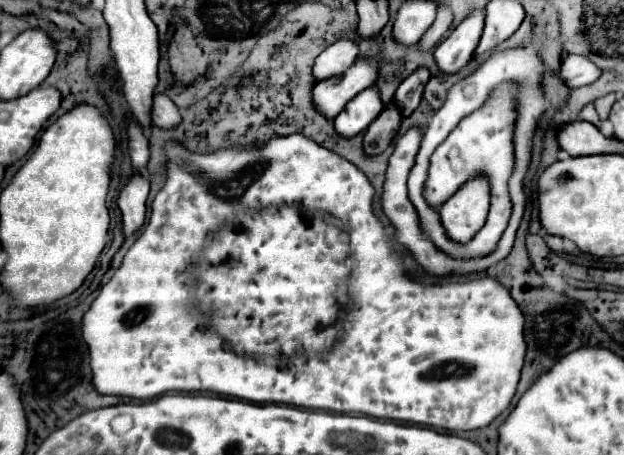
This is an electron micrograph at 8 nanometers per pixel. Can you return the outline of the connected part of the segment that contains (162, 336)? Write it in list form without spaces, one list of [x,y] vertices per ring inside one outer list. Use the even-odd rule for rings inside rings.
[[[301,133],[277,137],[263,149],[221,149],[209,155],[195,155],[173,141],[165,145],[165,151],[169,155],[167,181],[155,197],[157,201],[155,207],[151,207],[147,227],[131,247],[131,263],[121,263],[83,317],[83,337],[91,351],[93,385],[99,393],[153,399],[167,391],[211,391],[253,403],[283,403],[335,413],[369,415],[447,431],[471,431],[487,427],[509,407],[519,383],[523,353],[527,351],[523,341],[523,315],[519,313],[519,307],[503,289],[503,285],[491,281],[491,277],[469,281],[443,279],[434,284],[409,281],[407,273],[403,271],[403,263],[391,253],[385,241],[383,225],[371,213],[371,183],[347,159],[323,149],[321,145],[315,145],[315,141],[307,141],[307,137]],[[195,299],[203,301],[203,311],[208,311],[206,315],[210,318],[208,325],[199,324],[203,315],[199,313]]]

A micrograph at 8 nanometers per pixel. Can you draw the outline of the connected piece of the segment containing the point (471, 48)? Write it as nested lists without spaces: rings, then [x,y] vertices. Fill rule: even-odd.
[[[471,13],[471,17],[467,17],[467,21],[463,21],[455,31],[451,31],[451,35],[443,39],[441,45],[435,49],[433,57],[439,71],[445,75],[453,75],[461,67],[465,67],[479,45],[481,33],[483,13]]]

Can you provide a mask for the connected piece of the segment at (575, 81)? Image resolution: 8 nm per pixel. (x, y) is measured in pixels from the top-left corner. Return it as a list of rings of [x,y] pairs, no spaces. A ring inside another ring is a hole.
[[[569,55],[561,63],[559,75],[569,89],[577,89],[577,87],[583,87],[583,85],[597,81],[597,77],[601,75],[601,69],[597,65],[593,65],[591,61],[587,61],[587,57]]]

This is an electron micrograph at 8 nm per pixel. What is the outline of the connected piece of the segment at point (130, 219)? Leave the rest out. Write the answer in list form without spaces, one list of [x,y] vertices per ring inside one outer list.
[[[135,173],[129,183],[123,187],[117,205],[121,209],[123,215],[123,235],[131,237],[133,233],[137,233],[143,223],[145,223],[145,201],[149,195],[149,179],[143,175],[139,177],[139,173]]]

